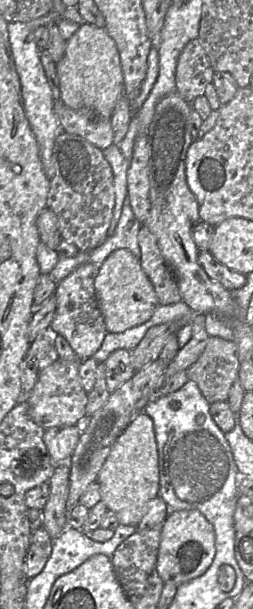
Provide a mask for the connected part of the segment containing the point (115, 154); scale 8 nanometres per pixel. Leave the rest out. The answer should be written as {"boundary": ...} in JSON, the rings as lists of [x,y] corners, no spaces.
{"boundary":[[[115,144],[105,148],[103,155],[110,164],[114,177],[115,205],[113,218],[107,231],[107,237],[110,237],[115,232],[127,196],[127,172],[130,161],[125,158],[118,145]]]}

